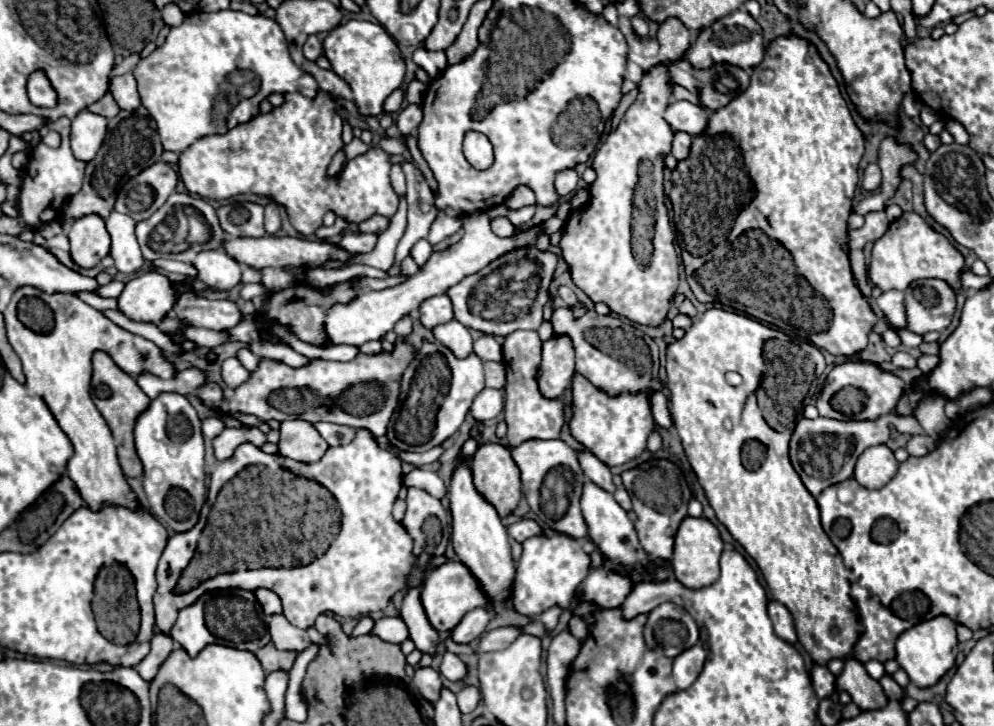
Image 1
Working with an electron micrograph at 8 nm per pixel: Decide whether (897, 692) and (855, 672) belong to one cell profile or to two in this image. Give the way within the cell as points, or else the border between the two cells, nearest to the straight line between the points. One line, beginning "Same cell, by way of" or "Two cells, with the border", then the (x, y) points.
Two cells, with the border (879, 680), (882, 690), (885, 692), (885, 695), (887, 696), (888, 700)

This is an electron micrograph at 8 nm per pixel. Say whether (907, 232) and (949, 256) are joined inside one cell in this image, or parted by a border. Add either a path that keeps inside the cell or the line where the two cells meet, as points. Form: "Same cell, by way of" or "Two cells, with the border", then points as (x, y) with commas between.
Same cell, by way of (916, 227), (923, 237)

